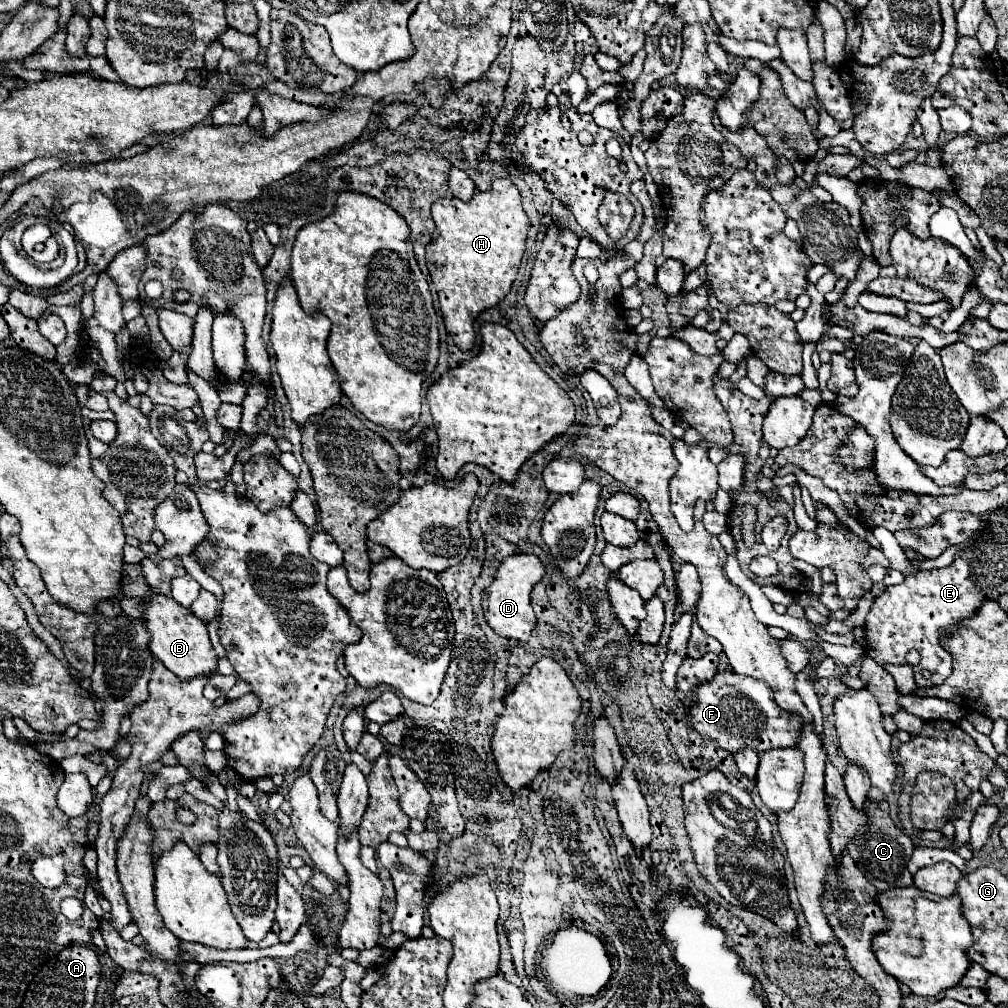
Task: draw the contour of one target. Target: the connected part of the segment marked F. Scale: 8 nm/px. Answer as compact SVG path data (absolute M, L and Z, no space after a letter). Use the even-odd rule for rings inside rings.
M718 671L710 681L704 681L694 689L694 697L696 699L686 701L688 725L702 737L710 737L710 741L726 749L730 755L746 747L756 753L794 747L802 733L802 719L796 713L778 709L772 689L764 681L742 677L732 671Z

